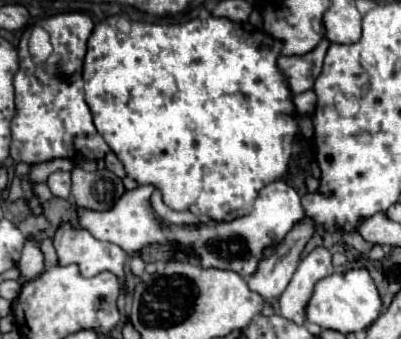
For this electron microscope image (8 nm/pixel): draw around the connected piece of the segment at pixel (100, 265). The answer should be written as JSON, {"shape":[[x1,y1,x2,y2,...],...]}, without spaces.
{"shape":[[70,224,58,228,54,246,60,266,78,264,86,278,108,270,116,274,120,282,125,282,124,268,128,266,132,254,124,252,120,246,96,240,88,230,76,230]]}

